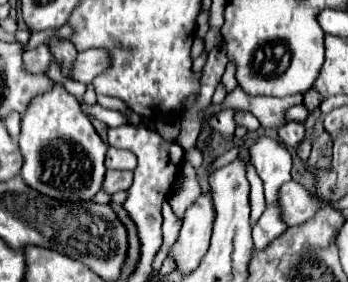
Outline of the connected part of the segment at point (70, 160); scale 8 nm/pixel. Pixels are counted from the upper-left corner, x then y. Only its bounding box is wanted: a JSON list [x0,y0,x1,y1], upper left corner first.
[19,83,109,201]

